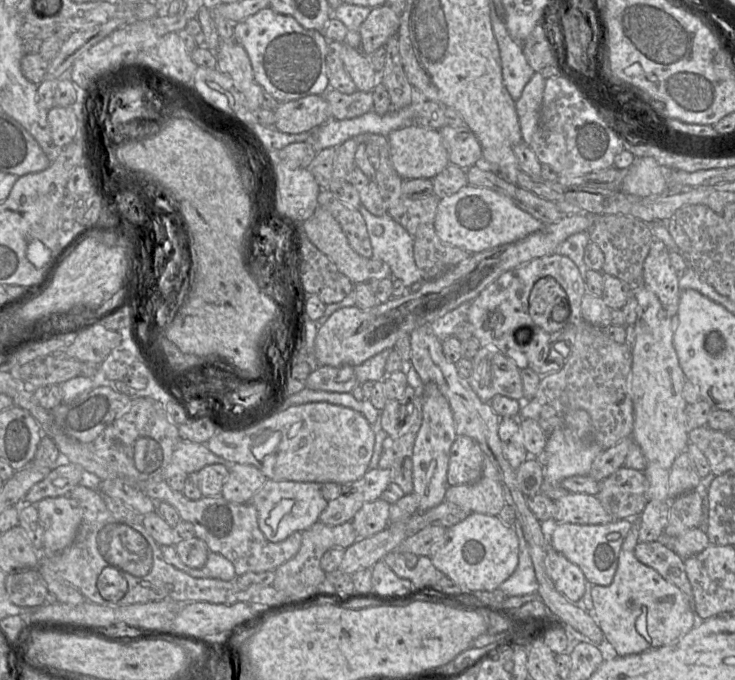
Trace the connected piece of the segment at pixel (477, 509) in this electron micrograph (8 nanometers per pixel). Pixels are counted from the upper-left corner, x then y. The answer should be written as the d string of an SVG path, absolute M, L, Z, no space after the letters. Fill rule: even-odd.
M485 455L481 478L471 484L448 486L445 500L470 512L498 516L506 504L498 471Z

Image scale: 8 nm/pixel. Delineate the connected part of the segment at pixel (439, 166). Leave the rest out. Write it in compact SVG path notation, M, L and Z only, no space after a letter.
M410 125L387 135L392 164L402 179L432 179L448 165L449 158L439 130Z

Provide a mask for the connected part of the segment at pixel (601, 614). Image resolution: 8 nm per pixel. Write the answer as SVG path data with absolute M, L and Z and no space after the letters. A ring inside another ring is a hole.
M633 518L619 553L612 583L608 586L593 584L591 589L595 621L619 656L675 644L702 622L693 610L691 600L676 585L635 557L639 527L640 518Z

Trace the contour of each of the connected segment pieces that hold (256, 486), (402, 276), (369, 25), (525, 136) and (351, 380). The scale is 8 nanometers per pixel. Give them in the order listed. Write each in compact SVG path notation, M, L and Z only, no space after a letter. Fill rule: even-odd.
M234 464L228 470L229 475L220 494L228 502L249 503L267 480L266 476L253 465Z
M362 204L359 212L366 223L373 250L372 258L387 263L392 277L401 280L407 288L421 280L410 234L388 214L375 216Z
M388 4L372 8L359 28L361 52L366 56L385 47L390 37L398 34L402 14L397 14Z
M535 72L524 87L521 97L515 102L522 142L527 145L539 125L545 81L540 72Z
M318 366L307 377L305 387L311 390L347 393L357 384L352 366Z

